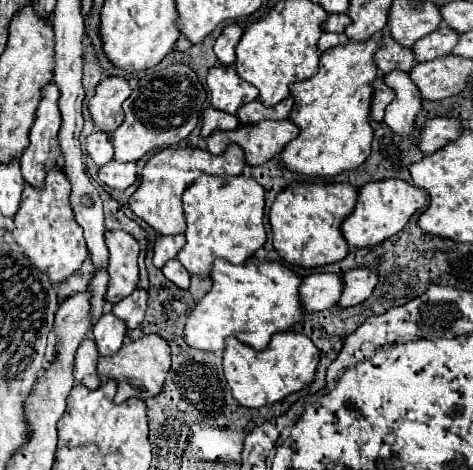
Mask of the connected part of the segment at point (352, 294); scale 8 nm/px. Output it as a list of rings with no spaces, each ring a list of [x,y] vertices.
[[[352,269],[342,277],[342,295],[338,299],[338,307],[354,307],[370,297],[376,287],[376,273],[370,269]]]

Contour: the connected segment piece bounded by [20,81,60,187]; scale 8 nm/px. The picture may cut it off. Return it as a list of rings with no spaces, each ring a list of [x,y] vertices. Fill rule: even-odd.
[[[54,81],[44,85],[36,119],[30,129],[30,145],[20,159],[24,181],[34,187],[42,187],[46,171],[56,167],[56,159],[60,157],[60,145],[56,145],[56,133],[60,129],[58,97],[60,91]]]

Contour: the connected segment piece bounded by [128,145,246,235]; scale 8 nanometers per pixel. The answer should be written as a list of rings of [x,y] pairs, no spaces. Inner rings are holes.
[[[228,145],[222,155],[212,155],[206,149],[172,149],[166,147],[158,153],[154,153],[144,169],[142,169],[142,181],[140,187],[134,191],[134,195],[128,201],[128,207],[132,213],[140,219],[144,219],[154,231],[160,235],[178,235],[184,233],[186,221],[184,221],[184,211],[182,211],[182,193],[184,189],[200,175],[220,175],[220,177],[230,177],[230,175],[240,175],[244,169],[244,153],[238,145]]]

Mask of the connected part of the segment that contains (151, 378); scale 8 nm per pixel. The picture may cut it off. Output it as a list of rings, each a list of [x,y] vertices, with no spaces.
[[[144,335],[130,345],[122,345],[116,355],[100,357],[96,371],[100,377],[114,379],[118,383],[118,395],[116,401],[124,401],[130,397],[138,399],[150,399],[156,397],[164,389],[164,381],[170,369],[170,347],[160,335]]]

